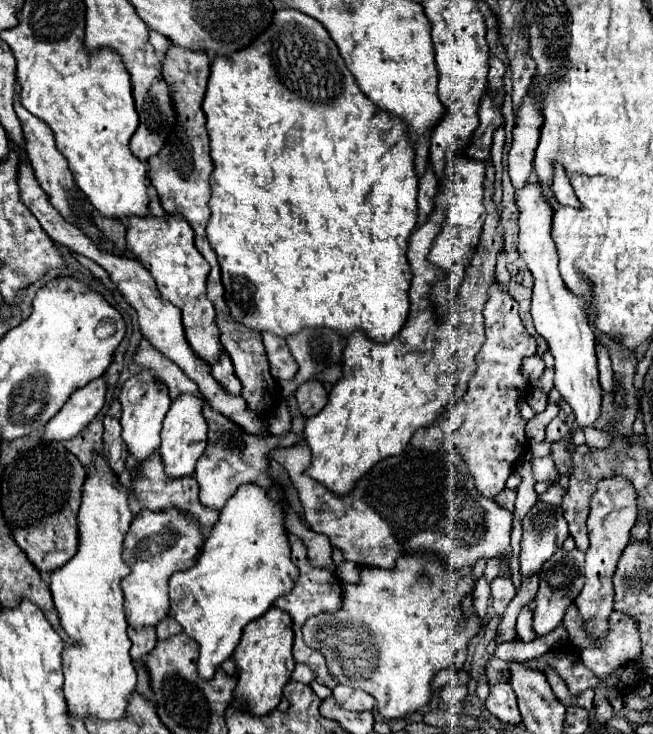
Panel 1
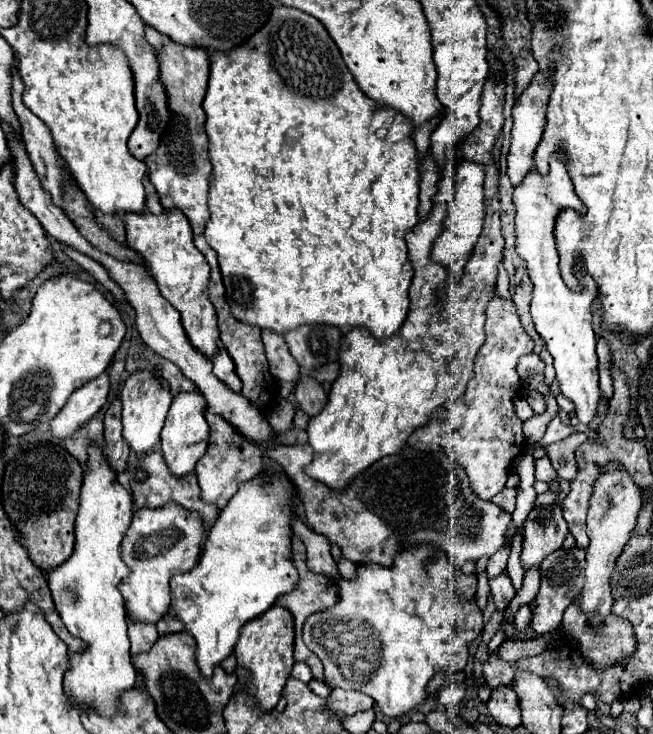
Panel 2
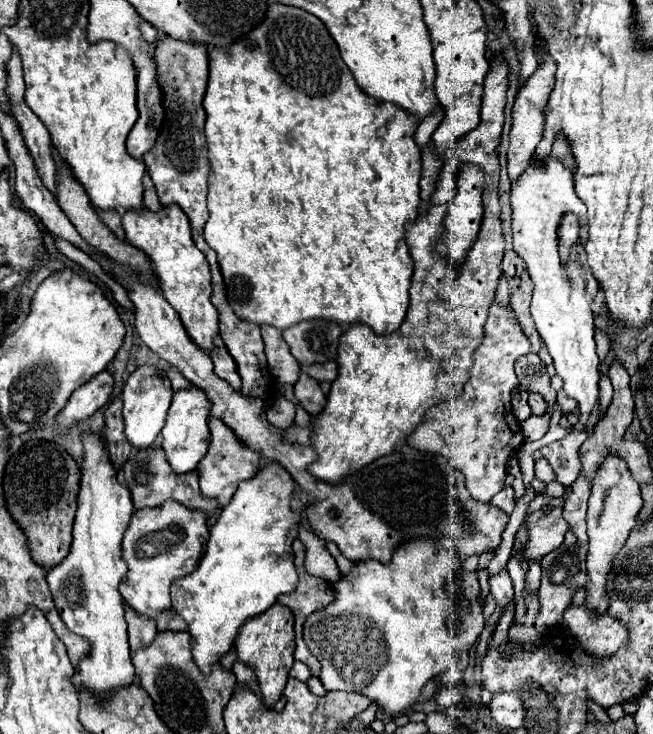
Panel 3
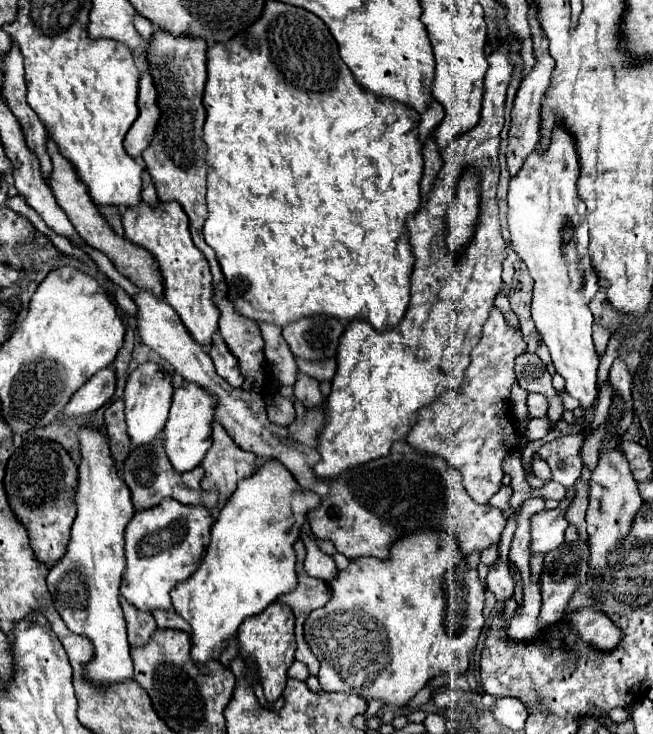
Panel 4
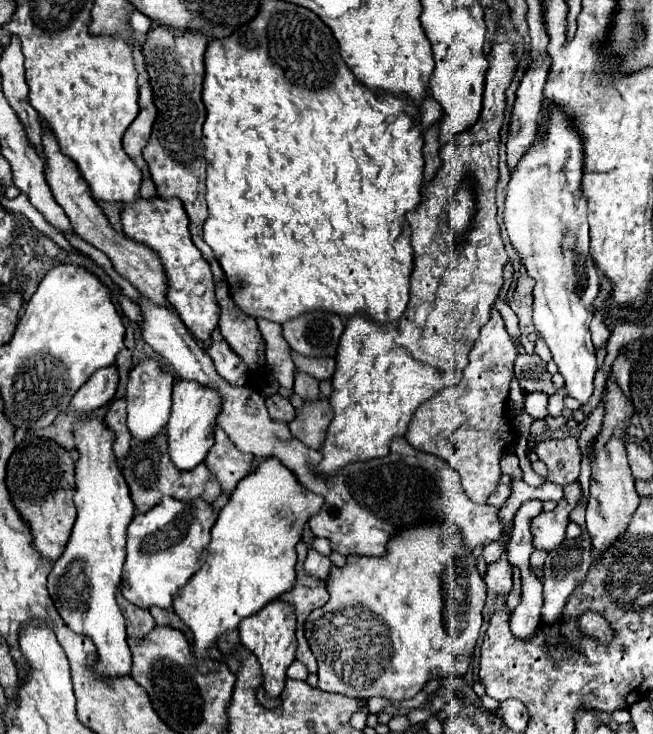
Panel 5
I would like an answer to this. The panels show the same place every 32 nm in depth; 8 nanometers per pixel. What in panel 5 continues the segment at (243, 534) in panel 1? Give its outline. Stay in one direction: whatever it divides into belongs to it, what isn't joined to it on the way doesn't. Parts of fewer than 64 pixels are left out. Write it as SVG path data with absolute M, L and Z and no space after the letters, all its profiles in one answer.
M264 460L252 476L246 476L236 486L236 492L230 494L228 504L220 510L216 524L212 526L212 542L208 546L208 558L200 566L200 570L178 590L174 596L174 612L186 622L192 630L194 656L198 660L208 656L210 648L218 646L222 634L238 628L242 618L256 614L266 604L292 590L296 584L296 550L294 546L302 540L302 528L308 518L320 510L320 496L306 494L306 488L300 488L300 482L284 464L278 460Z

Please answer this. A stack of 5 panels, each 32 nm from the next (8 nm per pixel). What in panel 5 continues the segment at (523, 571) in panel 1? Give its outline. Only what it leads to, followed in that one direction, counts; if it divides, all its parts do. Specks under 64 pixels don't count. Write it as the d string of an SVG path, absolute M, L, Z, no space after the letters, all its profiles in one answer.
M574 482L564 488L564 498L558 502L558 506L552 512L540 512L536 518L532 518L532 546L536 550L550 552L552 548L560 546L564 540L564 532L568 526L568 512L576 506L576 500L580 498L580 484Z

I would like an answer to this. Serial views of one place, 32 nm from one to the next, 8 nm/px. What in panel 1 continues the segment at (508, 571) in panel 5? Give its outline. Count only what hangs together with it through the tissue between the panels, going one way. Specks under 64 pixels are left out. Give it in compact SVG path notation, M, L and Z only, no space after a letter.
M502 576L494 578L490 588L492 588L492 608L498 616L502 616L506 612L506 606L510 604L510 600L516 596L516 588L510 578L502 578Z

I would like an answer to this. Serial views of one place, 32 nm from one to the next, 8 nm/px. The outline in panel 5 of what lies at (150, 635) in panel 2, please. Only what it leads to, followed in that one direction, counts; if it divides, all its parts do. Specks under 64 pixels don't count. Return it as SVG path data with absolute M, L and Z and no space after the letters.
M118 592L118 606L126 618L126 632L132 640L144 640L146 634L150 634L156 628L156 622L148 610L138 610L134 604L124 600L124 596Z

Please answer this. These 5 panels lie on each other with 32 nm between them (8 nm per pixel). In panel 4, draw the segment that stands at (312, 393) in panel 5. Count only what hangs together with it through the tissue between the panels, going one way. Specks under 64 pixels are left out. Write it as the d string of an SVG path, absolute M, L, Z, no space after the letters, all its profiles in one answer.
M298 374L298 380L294 384L294 396L304 404L308 410L316 410L324 404L324 396L318 388L318 382L306 374Z

